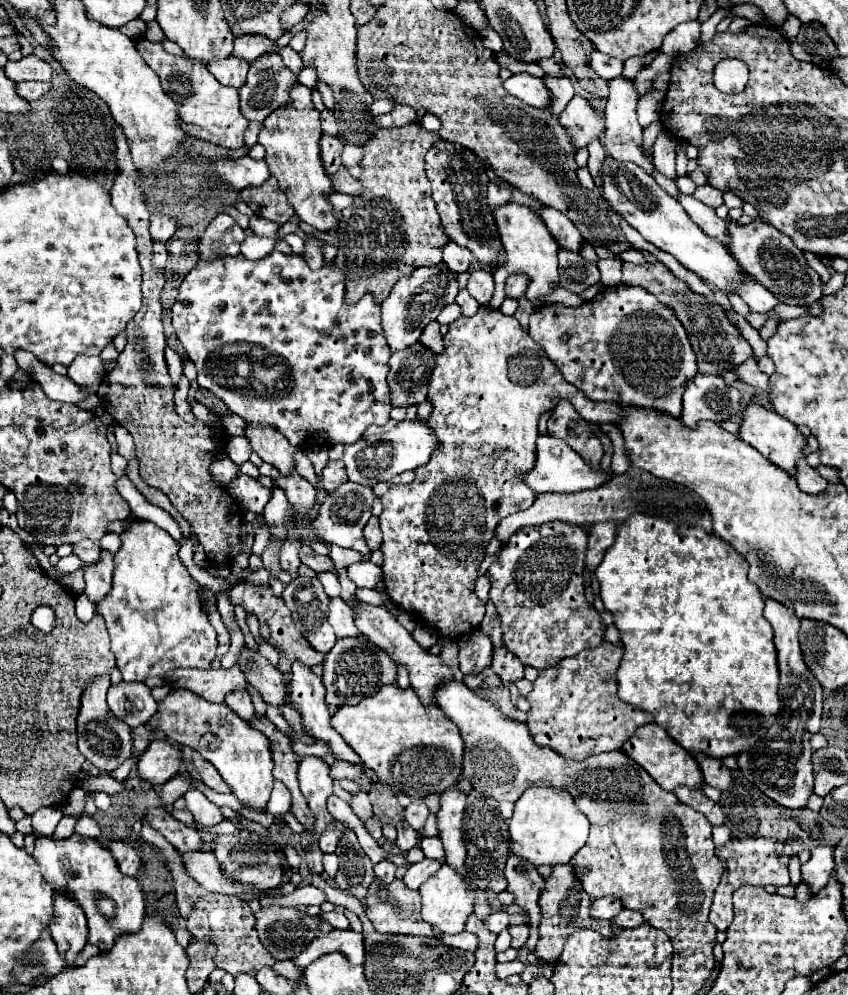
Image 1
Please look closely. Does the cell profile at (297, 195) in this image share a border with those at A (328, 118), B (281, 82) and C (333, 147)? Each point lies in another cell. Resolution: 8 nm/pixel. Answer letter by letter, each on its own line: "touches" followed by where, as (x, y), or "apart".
A: touches (320, 123)
B: touches (283, 104)
C: touches (320, 157)

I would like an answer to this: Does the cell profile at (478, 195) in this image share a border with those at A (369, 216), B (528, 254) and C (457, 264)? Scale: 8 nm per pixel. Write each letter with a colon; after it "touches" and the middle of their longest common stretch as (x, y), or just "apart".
A: touches (436, 208)
B: touches (499, 239)
C: touches (463, 247)

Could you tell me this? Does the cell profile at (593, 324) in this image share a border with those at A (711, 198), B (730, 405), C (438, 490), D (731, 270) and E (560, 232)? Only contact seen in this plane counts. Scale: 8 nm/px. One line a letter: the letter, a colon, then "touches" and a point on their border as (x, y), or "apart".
A: apart
B: touches (683, 392)
C: touches (562, 375)
D: apart
E: apart

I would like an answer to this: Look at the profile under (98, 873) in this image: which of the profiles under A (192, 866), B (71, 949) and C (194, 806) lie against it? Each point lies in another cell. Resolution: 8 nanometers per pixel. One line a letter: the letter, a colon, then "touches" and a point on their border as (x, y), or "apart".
A: apart
B: touches (79, 907)
C: apart

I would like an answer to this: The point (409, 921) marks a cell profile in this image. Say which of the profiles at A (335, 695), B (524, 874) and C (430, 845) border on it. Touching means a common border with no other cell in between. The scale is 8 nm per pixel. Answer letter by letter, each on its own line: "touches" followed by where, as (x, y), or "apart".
A: apart
B: apart
C: apart

